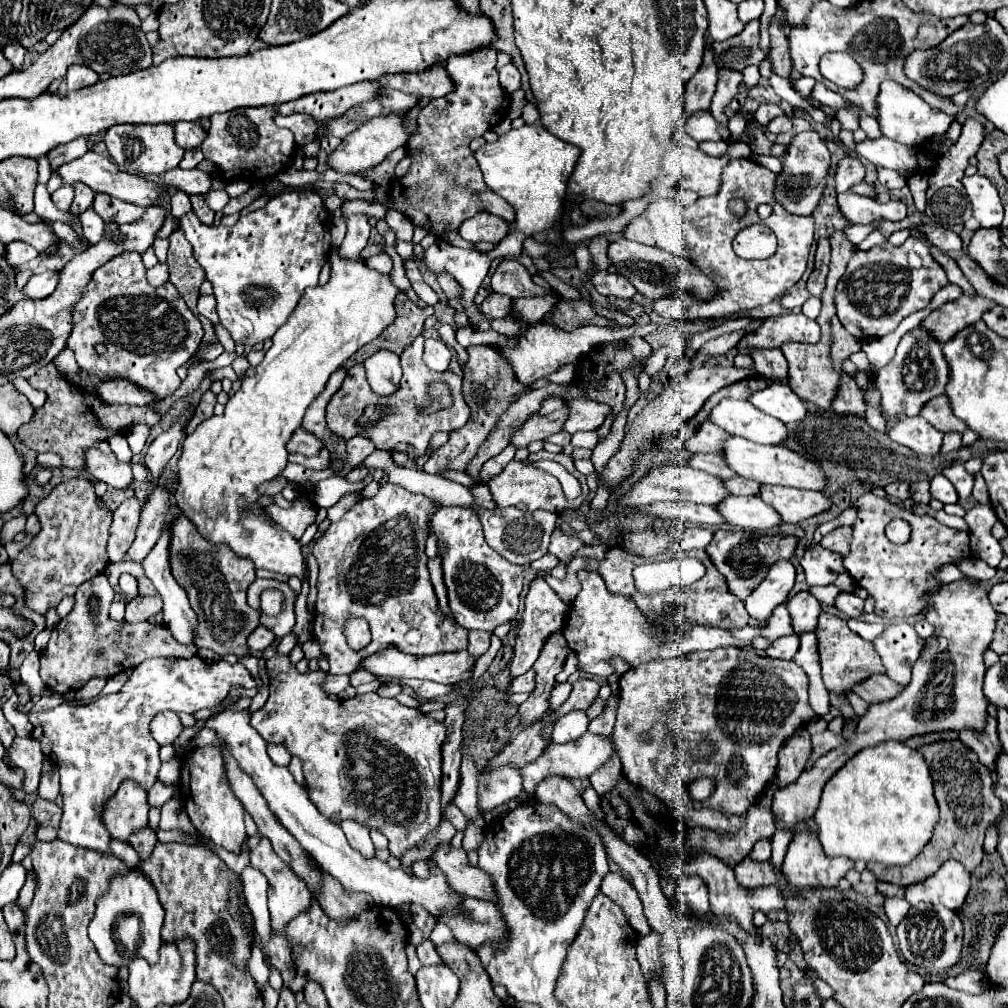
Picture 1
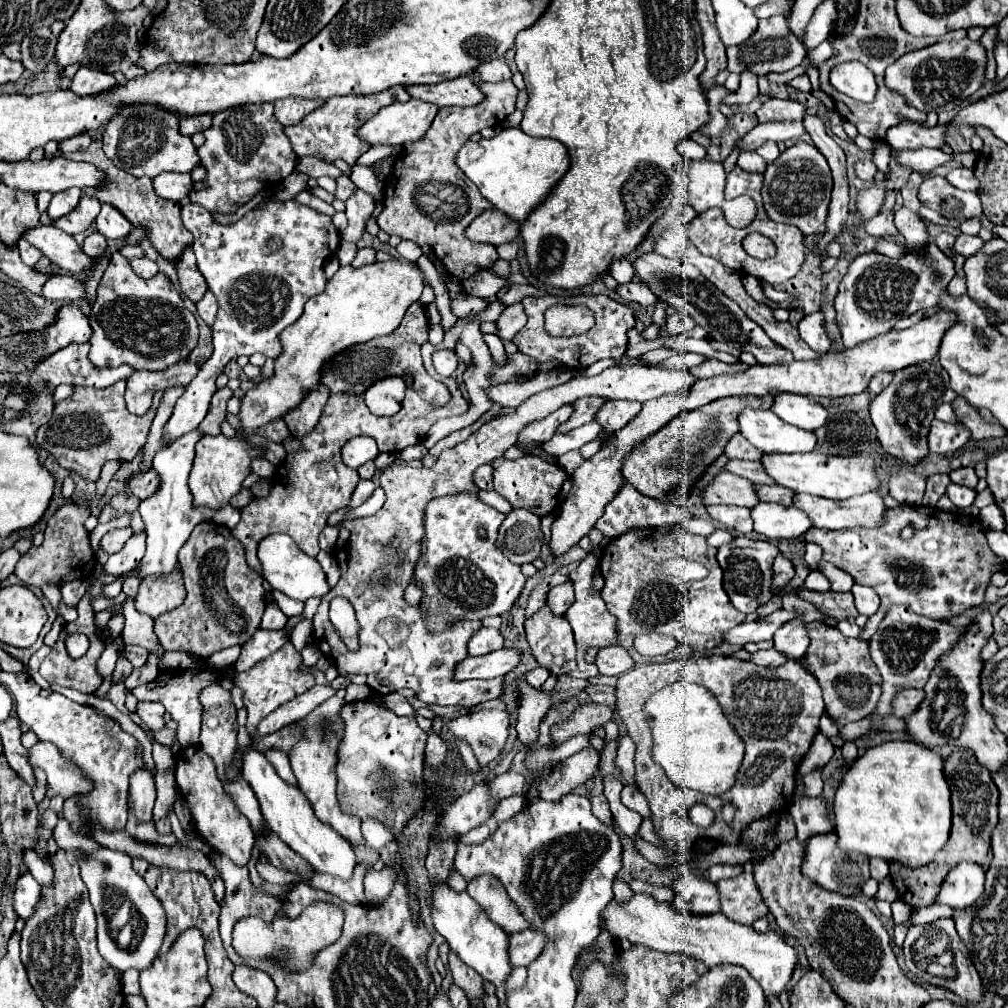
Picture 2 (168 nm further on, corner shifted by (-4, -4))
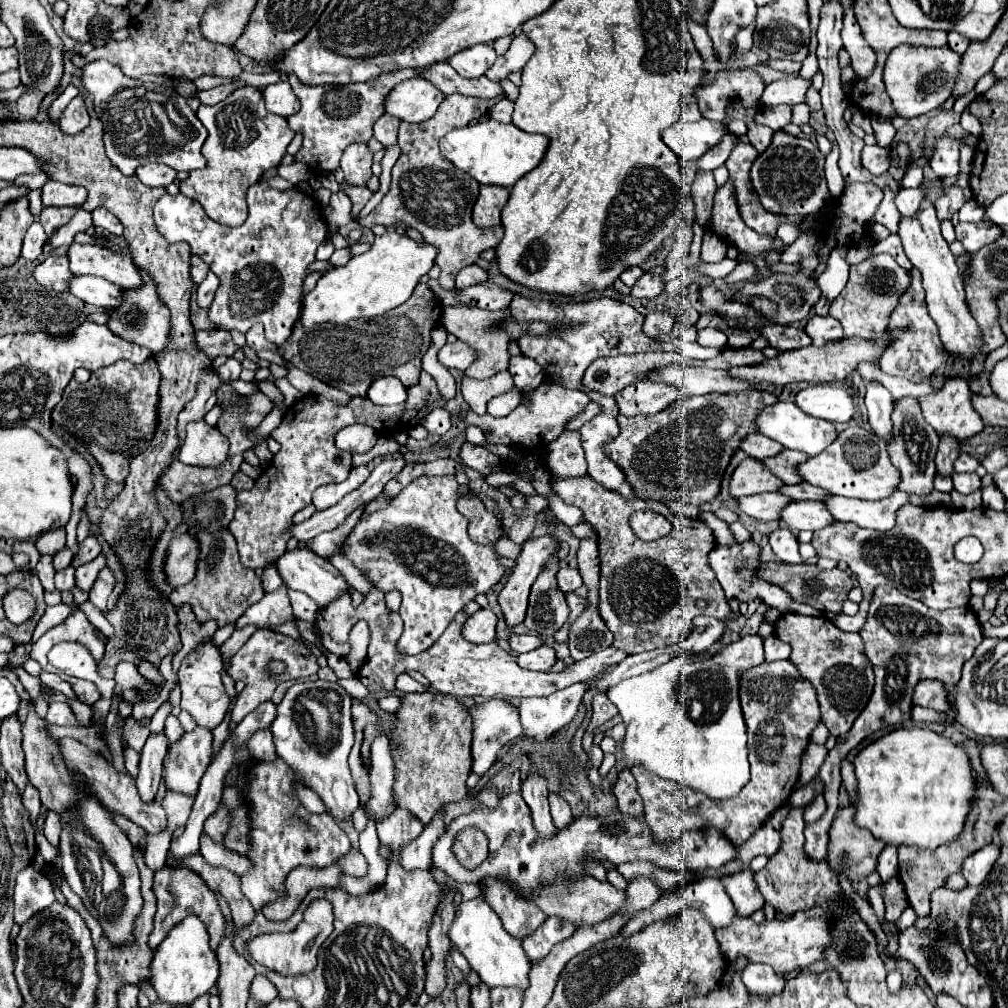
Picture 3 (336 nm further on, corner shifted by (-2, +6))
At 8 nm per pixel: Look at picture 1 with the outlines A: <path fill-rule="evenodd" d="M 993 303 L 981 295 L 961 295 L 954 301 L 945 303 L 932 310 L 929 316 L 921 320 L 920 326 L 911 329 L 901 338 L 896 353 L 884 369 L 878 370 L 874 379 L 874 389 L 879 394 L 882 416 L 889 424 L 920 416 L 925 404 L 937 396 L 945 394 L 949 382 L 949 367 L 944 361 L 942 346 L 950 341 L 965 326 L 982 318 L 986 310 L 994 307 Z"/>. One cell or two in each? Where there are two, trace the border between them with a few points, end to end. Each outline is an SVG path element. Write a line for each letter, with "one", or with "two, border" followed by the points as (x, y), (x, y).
A: two, border (919, 326), (930, 336), (941, 346)

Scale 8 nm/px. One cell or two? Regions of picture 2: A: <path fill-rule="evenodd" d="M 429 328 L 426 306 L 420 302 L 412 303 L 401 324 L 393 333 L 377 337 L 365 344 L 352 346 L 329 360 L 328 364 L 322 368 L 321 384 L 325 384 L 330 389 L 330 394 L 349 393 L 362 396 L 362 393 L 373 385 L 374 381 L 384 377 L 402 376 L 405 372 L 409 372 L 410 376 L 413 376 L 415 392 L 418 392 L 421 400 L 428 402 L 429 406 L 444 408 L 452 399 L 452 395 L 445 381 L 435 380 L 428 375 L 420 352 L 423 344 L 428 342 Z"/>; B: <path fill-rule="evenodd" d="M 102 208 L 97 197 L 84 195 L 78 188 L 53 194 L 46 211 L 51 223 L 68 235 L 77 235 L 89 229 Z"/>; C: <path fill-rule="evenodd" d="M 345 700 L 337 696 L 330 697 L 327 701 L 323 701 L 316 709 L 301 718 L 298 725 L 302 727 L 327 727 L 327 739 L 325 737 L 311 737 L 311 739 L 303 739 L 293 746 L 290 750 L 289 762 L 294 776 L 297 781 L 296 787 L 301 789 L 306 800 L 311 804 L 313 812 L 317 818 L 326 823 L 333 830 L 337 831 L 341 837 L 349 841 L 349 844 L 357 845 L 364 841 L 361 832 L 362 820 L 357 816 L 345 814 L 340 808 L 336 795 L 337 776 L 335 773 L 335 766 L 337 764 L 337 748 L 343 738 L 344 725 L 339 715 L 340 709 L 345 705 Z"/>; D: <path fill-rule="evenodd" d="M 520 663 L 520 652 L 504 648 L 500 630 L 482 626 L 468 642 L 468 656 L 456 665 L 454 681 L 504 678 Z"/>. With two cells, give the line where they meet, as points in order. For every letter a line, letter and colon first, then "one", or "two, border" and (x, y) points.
A: one
B: two, border (82, 194), (74, 208), (52, 222)
C: one
D: two, border (503, 648), (501, 647), (480, 655), (468, 656)

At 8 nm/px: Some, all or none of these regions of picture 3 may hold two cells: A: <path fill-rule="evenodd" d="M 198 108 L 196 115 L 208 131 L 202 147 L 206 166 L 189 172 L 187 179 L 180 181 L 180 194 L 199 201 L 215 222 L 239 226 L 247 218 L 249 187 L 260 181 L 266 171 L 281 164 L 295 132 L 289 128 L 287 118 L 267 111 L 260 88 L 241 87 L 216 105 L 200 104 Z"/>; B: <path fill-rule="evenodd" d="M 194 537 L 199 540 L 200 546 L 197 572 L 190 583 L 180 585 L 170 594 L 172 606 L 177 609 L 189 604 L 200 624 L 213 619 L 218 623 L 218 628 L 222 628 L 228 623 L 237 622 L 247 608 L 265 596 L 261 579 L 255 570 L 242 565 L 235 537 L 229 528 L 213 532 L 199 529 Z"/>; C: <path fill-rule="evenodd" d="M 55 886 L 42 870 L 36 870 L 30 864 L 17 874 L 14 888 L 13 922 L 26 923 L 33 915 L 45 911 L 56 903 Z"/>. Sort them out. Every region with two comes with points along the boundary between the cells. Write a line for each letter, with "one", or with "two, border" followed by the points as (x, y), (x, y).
A: one
B: one
C: one

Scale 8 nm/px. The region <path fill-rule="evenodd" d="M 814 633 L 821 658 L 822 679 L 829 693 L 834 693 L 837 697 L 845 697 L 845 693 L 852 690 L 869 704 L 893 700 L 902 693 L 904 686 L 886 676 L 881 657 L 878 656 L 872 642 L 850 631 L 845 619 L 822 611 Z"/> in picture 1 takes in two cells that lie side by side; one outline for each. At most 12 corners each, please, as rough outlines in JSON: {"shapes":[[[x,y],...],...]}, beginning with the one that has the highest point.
{"shapes":[[[822,611],[814,633],[829,693],[886,674],[872,642]],[[886,674],[871,676],[854,691],[869,704],[893,700],[904,686]]]}

